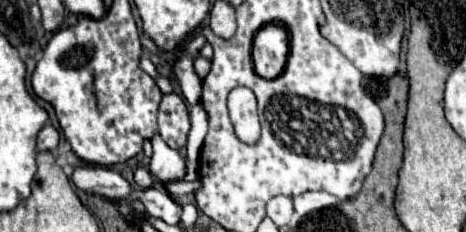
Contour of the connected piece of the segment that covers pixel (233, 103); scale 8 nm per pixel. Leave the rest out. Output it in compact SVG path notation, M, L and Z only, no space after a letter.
M236 87L228 95L228 111L234 123L236 137L246 145L256 145L260 139L260 119L258 119L258 105L256 95L246 87Z

